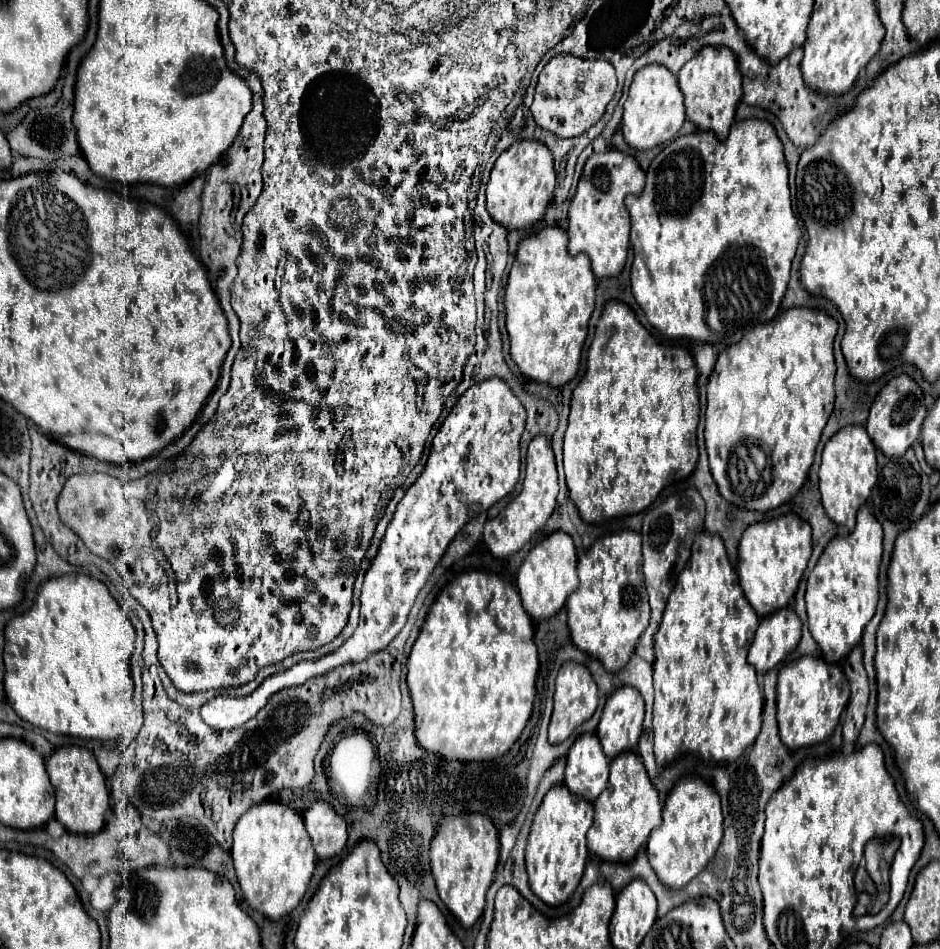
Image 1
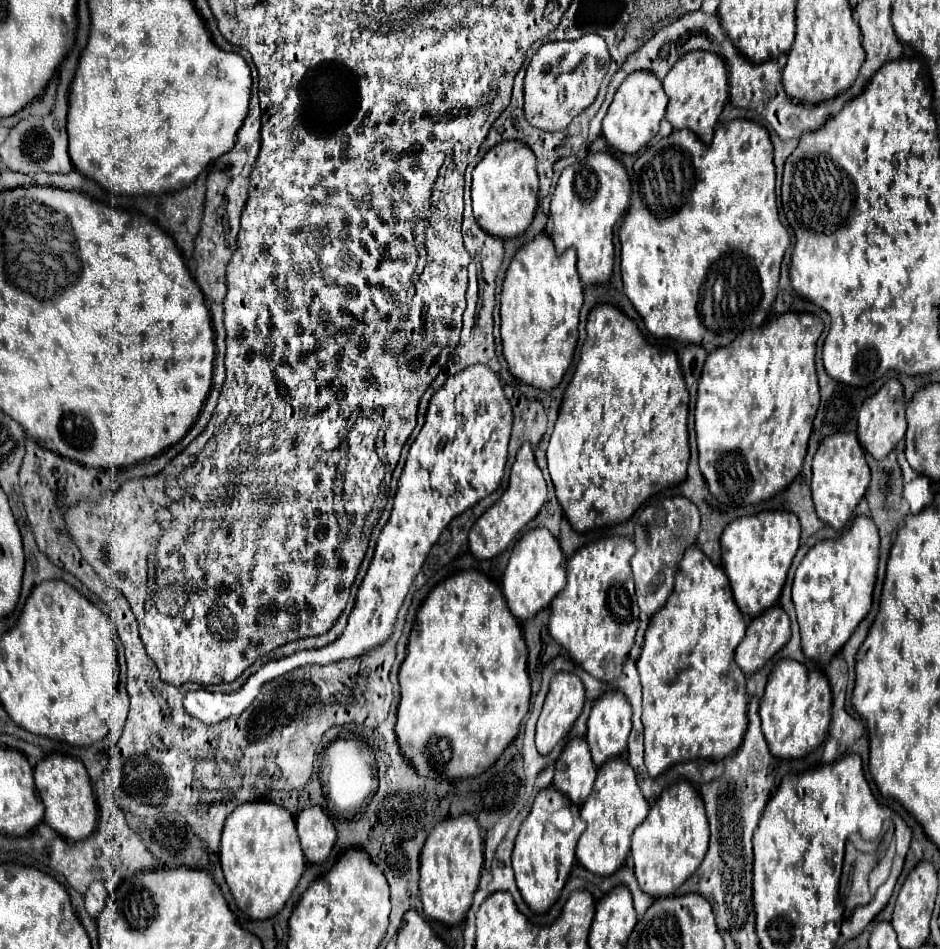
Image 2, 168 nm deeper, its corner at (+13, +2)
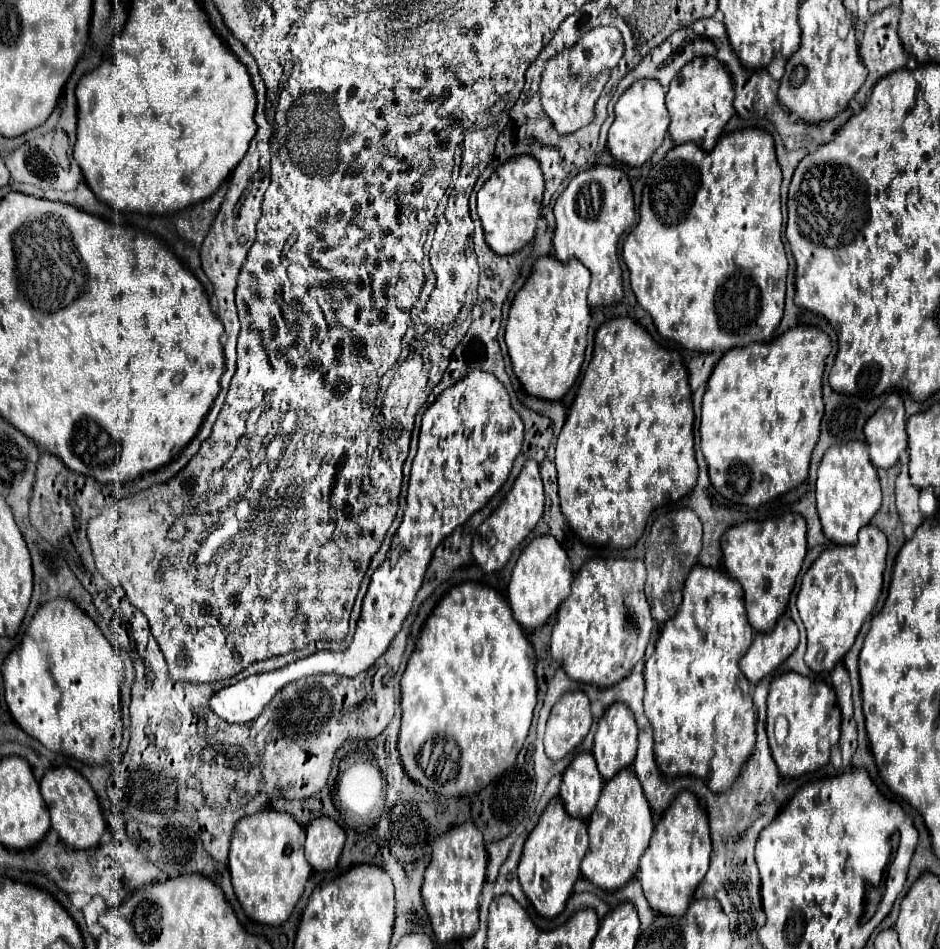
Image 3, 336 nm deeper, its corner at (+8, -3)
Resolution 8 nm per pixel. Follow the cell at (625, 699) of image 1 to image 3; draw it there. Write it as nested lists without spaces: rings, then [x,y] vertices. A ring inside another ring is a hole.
[[[613,703],[599,719],[593,757],[605,781],[629,767],[637,751],[637,725],[633,713],[623,703]]]

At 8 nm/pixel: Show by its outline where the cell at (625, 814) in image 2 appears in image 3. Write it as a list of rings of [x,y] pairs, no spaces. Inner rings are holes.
[[[627,767],[605,783],[587,827],[591,851],[581,861],[581,873],[599,889],[613,893],[635,877],[639,869],[639,857],[647,849],[653,833],[653,815],[641,785],[637,783],[637,775],[633,775],[633,769]]]

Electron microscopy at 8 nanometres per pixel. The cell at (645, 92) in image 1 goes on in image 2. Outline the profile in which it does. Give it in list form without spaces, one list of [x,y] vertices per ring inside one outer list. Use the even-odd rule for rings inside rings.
[[[640,70],[628,74],[628,78],[624,78],[620,88],[616,90],[608,114],[602,120],[602,134],[608,146],[624,154],[638,152],[656,136],[660,122],[666,116],[666,106],[668,106],[668,96],[662,90],[662,82],[652,72]]]

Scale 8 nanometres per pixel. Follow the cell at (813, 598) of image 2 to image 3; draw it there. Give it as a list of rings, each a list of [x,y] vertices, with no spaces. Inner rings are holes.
[[[865,525],[855,545],[825,549],[803,575],[797,595],[797,609],[807,629],[805,663],[815,671],[831,671],[851,649],[865,619],[873,613],[883,587],[887,539],[881,529]]]

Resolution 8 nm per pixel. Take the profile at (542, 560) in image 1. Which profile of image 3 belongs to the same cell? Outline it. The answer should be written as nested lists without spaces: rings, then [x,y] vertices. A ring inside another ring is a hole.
[[[551,535],[535,537],[519,555],[511,573],[511,583],[507,587],[509,605],[511,609],[515,609],[517,623],[521,623],[525,631],[533,631],[541,627],[569,597],[571,581],[573,581],[571,561],[565,549],[557,543],[557,539]]]

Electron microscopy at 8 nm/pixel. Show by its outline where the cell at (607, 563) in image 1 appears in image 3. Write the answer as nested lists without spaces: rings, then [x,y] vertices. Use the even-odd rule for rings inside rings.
[[[589,559],[579,569],[571,585],[571,595],[557,611],[557,623],[551,633],[551,657],[561,663],[561,667],[571,679],[607,689],[625,679],[625,675],[631,673],[635,663],[643,659],[653,629],[653,617],[649,611],[647,597],[643,593],[645,577],[645,563],[641,559]]]

